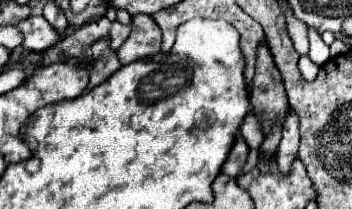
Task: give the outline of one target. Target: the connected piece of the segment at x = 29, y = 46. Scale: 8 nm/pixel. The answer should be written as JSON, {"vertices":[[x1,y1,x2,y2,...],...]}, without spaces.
{"vertices":[[27,17,23,23,17,23,17,29,23,35,21,47,25,51,45,51,61,39,45,21,45,17]]}

